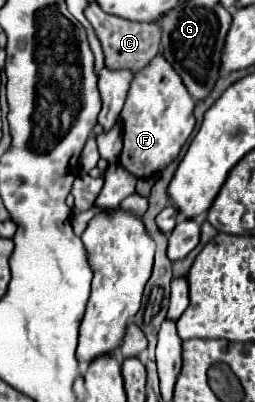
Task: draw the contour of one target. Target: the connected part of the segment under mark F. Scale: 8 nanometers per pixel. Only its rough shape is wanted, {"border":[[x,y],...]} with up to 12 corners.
{"border":[[163,55],[131,79],[121,165],[151,177],[195,127]]}

